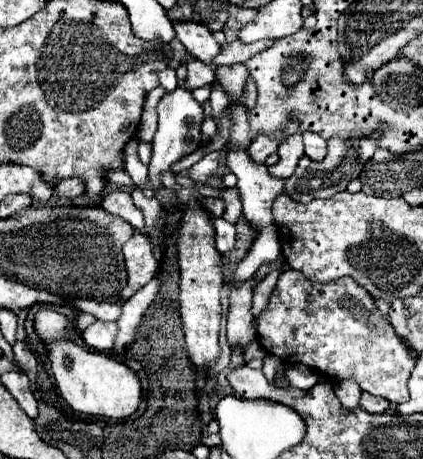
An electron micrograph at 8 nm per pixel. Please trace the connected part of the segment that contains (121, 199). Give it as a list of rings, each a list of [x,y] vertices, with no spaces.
[[[125,189],[109,191],[109,193],[103,195],[103,199],[101,199],[101,207],[103,207],[107,213],[125,219],[133,229],[143,231],[145,225],[143,225],[141,211],[133,205],[133,201],[131,201],[131,193],[129,193],[129,191],[125,191]]]

